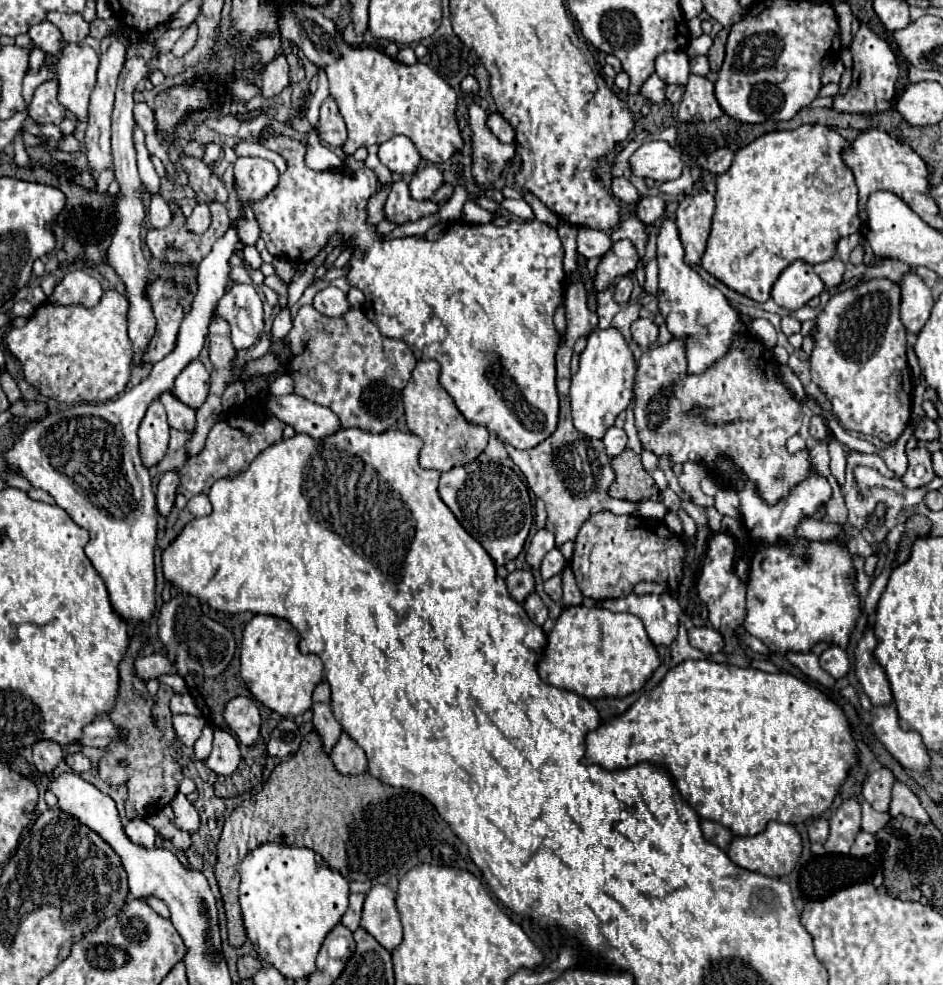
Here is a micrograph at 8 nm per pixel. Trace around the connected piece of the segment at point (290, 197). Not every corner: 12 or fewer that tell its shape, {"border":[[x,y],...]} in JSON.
{"border":[[287,171],[251,209],[273,257],[341,235],[381,335],[473,425],[559,417],[563,245],[541,221],[439,241],[367,221],[377,175]]}

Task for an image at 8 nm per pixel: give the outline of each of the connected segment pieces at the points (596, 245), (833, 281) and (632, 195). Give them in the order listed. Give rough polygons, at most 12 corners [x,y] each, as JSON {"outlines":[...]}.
{"outlines":[[[581,227],[577,253],[591,259],[611,251],[609,233]],[[837,259],[815,265],[825,287],[841,285],[845,265]],[[615,177],[611,191],[625,203],[637,203],[637,189],[625,177]]]}

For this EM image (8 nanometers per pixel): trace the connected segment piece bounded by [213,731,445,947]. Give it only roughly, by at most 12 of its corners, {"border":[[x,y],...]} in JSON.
{"border":[[319,735],[223,825],[213,873],[229,943],[247,939],[239,863],[263,843],[347,881],[407,863],[445,821],[371,773]]}

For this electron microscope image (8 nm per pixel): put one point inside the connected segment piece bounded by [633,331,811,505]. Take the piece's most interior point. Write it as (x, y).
(747, 413)

